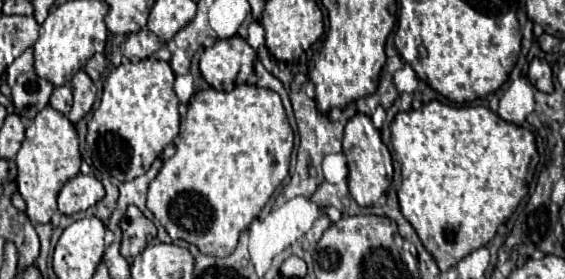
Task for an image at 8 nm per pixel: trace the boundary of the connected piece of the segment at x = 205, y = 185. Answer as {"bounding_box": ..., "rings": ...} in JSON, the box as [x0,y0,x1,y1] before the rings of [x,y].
{"bounding_box":[148,85,294,257],"rings":[[[238,85],[230,93],[204,89],[186,107],[186,121],[176,141],[176,155],[166,159],[148,189],[148,209],[162,223],[172,239],[196,245],[202,253],[228,257],[238,245],[238,237],[260,215],[276,187],[288,175],[294,133],[286,119],[282,99],[272,89]]]}

